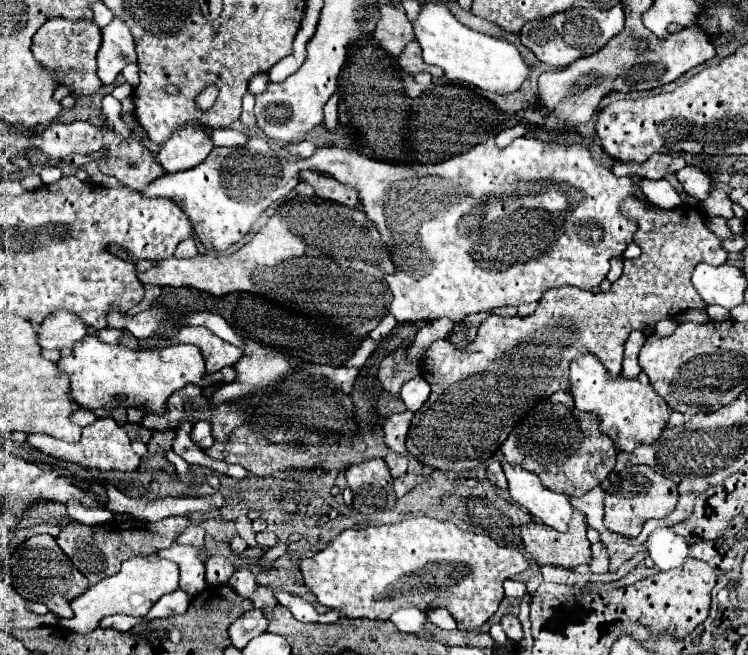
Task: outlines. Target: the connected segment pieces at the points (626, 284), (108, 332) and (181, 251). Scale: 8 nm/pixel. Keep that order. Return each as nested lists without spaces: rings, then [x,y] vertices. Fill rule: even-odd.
[[[627,196],[621,202],[621,214],[637,220],[637,232],[633,236],[635,244],[641,248],[641,256],[625,260],[623,274],[611,284],[609,292],[591,292],[583,288],[549,288],[541,296],[539,306],[533,314],[525,318],[501,318],[487,316],[477,330],[475,340],[465,348],[457,350],[447,340],[435,340],[421,362],[421,374],[431,386],[429,400],[415,412],[409,434],[407,450],[425,466],[441,472],[461,472],[479,466],[499,452],[501,444],[513,430],[513,426],[523,418],[537,402],[549,398],[557,390],[569,390],[569,364],[577,356],[593,354],[597,356],[611,376],[621,374],[623,344],[633,330],[641,330],[651,336],[660,320],[675,318],[685,310],[705,310],[705,302],[697,296],[691,284],[693,268],[701,262],[705,264],[725,264],[727,252],[721,246],[721,238],[707,228],[707,216],[699,208],[657,208],[645,204],[637,196]]]
[[[103,328],[103,330],[97,330],[101,342],[107,342],[107,344],[117,344],[123,336],[123,330],[113,330],[113,328]]]
[[[187,238],[177,246],[175,258],[193,258],[193,256],[197,256],[197,246],[195,246],[193,238]]]

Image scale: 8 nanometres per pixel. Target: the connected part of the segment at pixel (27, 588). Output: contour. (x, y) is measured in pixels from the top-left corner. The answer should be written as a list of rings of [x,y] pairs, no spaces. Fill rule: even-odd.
[[[41,534],[29,538],[3,566],[5,574],[11,576],[15,590],[29,602],[43,602],[59,618],[71,618],[71,602],[89,588],[89,580],[71,564],[67,554],[57,546],[53,536]]]

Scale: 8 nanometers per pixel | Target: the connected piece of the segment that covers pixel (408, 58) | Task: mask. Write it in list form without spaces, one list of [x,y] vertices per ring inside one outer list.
[[[415,40],[409,42],[407,48],[403,50],[403,54],[401,54],[401,58],[399,58],[399,66],[401,66],[401,70],[407,72],[407,74],[429,72],[429,74],[435,76],[435,78],[443,76],[443,70],[441,70],[441,68],[437,68],[437,66],[429,66],[429,64],[423,62],[423,58],[421,58],[421,46],[419,46]]]

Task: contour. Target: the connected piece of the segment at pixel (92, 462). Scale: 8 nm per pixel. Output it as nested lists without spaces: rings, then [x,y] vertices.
[[[111,416],[97,418],[93,424],[85,426],[83,434],[81,434],[81,440],[75,442],[75,444],[69,444],[69,442],[63,442],[63,440],[57,440],[57,438],[49,438],[49,436],[41,436],[41,434],[29,434],[27,442],[33,448],[37,448],[37,450],[41,450],[41,452],[45,452],[49,456],[69,460],[69,462],[77,462],[77,464],[81,464],[85,468],[133,472],[139,466],[139,456],[133,452],[127,432],[119,424],[115,424],[115,420]]]

